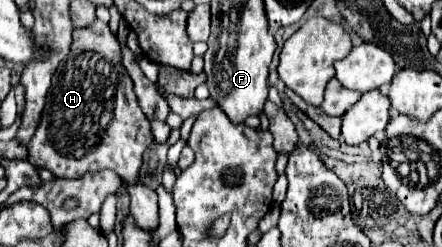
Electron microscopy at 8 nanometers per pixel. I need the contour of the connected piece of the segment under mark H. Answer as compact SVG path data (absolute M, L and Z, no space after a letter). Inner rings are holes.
M96 19L88 29L76 29L72 53L66 61L60 61L52 77L38 129L28 145L28 161L34 167L52 171L56 177L68 179L78 179L88 171L112 169L126 183L132 199L130 215L140 227L156 229L158 197L152 187L140 181L142 153L152 141L150 121L132 91L132 79L126 75L120 45L110 27Z

